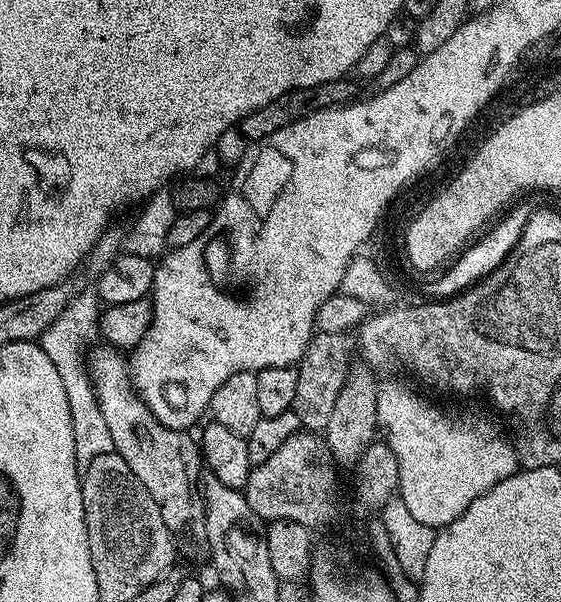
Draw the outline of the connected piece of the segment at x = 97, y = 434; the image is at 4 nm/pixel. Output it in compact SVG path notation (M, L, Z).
M97 289L82 290L75 293L70 303L48 324L40 339L44 352L48 352L48 360L56 364L56 372L60 372L60 380L64 384L64 392L68 392L68 408L72 412L72 444L74 455L80 464L96 460L96 456L114 453L112 436L108 432L108 424L100 412L98 397L94 391L92 375L88 369L86 338L98 334L100 317L100 299Z

